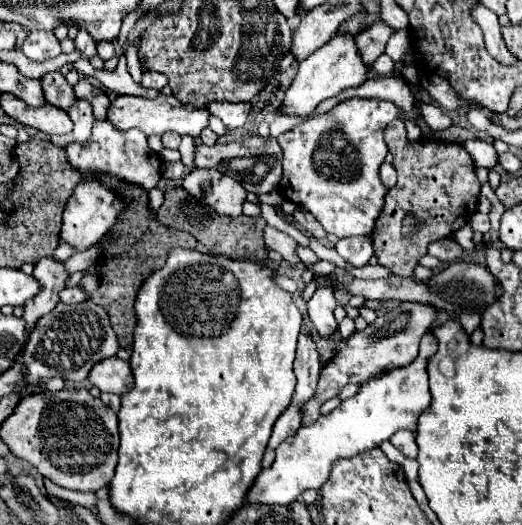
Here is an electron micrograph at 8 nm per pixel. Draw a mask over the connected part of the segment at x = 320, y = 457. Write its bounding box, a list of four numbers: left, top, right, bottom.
[246,331,436,505]

